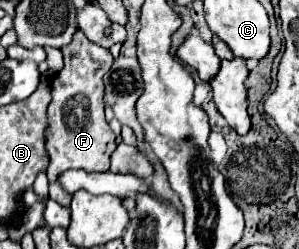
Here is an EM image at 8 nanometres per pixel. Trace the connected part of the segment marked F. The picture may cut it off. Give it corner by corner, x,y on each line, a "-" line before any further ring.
82,30
74,40
62,48
64,68
52,78
52,102
48,106
50,126
46,130
46,148
50,154
48,182
50,198
58,204
70,206
72,196
60,186
58,178
64,170
82,168
87,172
105,172
110,168
110,154
116,150
116,138
104,116
104,84
102,78
112,66
112,56
106,48
90,42

